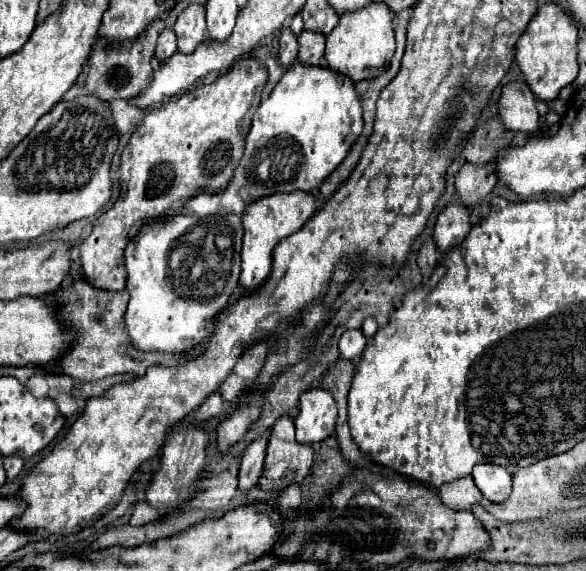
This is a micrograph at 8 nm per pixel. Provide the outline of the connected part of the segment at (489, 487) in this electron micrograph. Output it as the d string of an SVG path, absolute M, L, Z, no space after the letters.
M479 463L473 469L477 489L493 503L503 503L511 493L511 475L505 467L493 463Z

